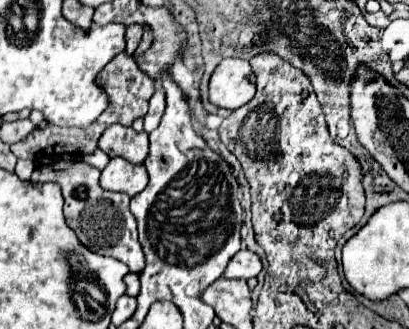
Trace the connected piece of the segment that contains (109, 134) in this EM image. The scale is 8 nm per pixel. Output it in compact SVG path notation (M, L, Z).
M110 125L106 133L102 133L98 147L110 157L126 157L132 163L142 163L148 153L148 133L134 131L126 125Z

